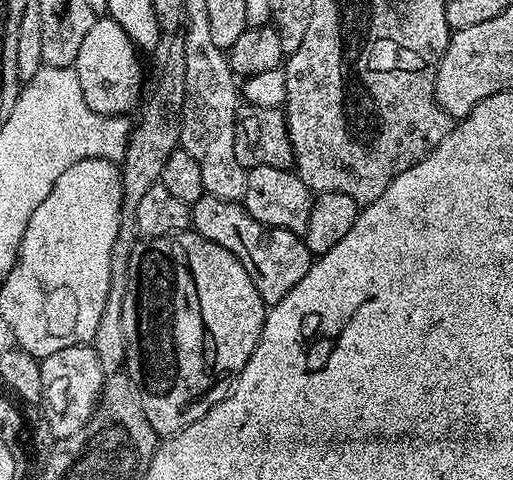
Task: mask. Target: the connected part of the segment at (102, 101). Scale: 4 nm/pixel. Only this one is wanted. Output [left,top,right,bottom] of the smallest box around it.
[74,16,143,116]

